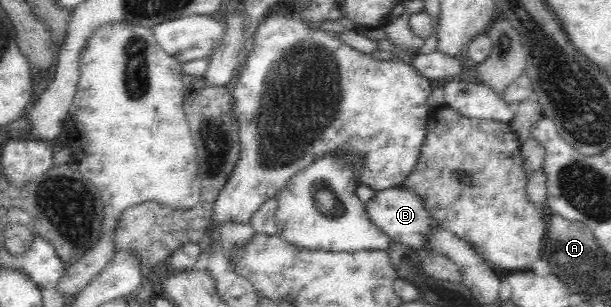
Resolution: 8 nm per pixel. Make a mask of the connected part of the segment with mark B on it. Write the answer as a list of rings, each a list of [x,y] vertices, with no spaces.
[[[391,187],[375,193],[366,203],[367,215],[387,234],[391,242],[405,245],[407,248],[422,253],[429,244],[431,232],[440,228],[439,219],[431,215],[423,195],[414,189]]]

